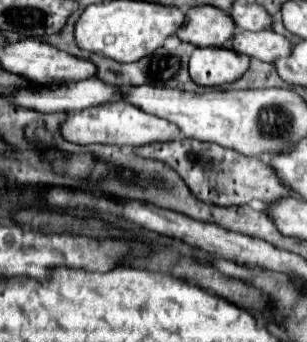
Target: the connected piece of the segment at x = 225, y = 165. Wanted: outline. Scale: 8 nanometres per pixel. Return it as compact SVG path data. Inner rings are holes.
M177 139L177 141L163 141L163 143L147 143L141 147L133 147L133 153L145 159L157 159L167 163L171 169L179 173L179 177L185 181L189 191L205 203L215 205L245 205L253 199L261 199L269 203L271 199L277 201L279 197L287 195L287 189L279 185L279 179L275 173L271 173L269 165L263 165L259 159L245 157L241 153L235 153L233 149L221 147L217 143L199 141L199 139Z

